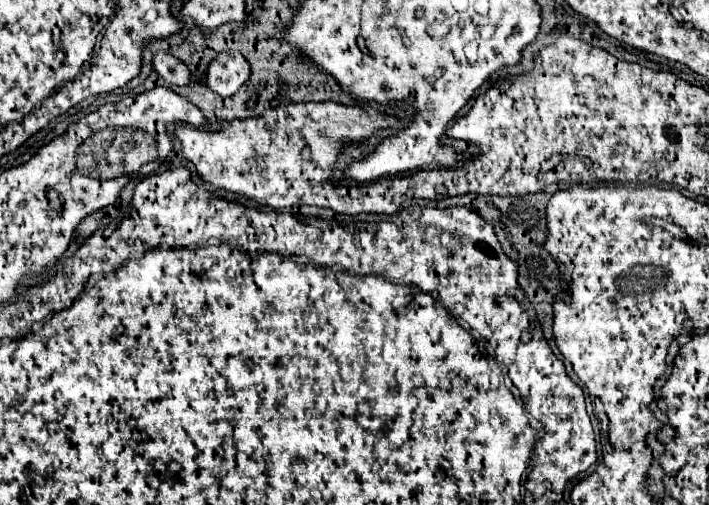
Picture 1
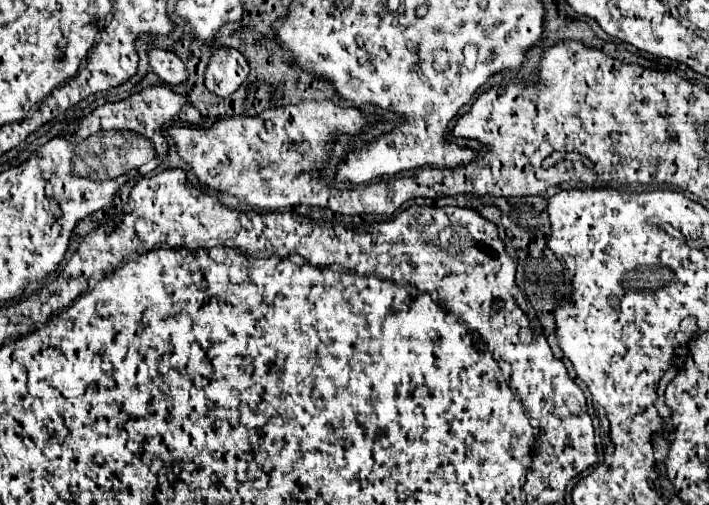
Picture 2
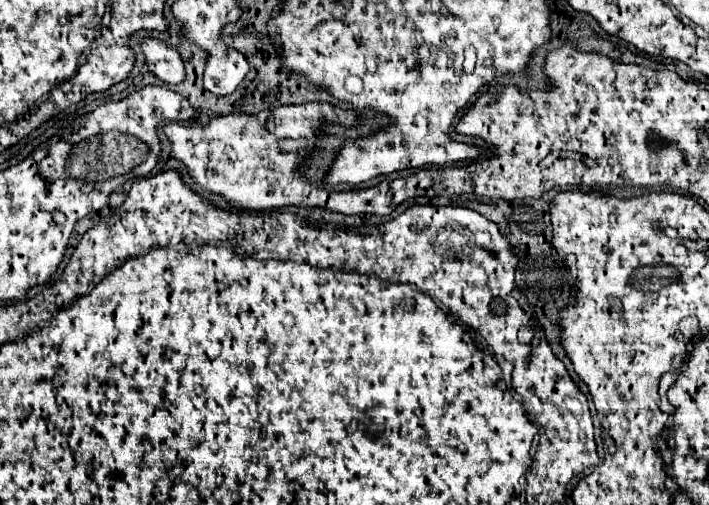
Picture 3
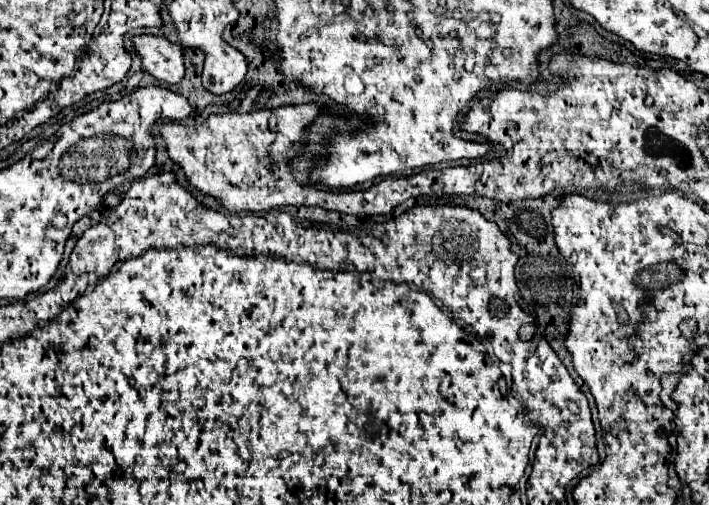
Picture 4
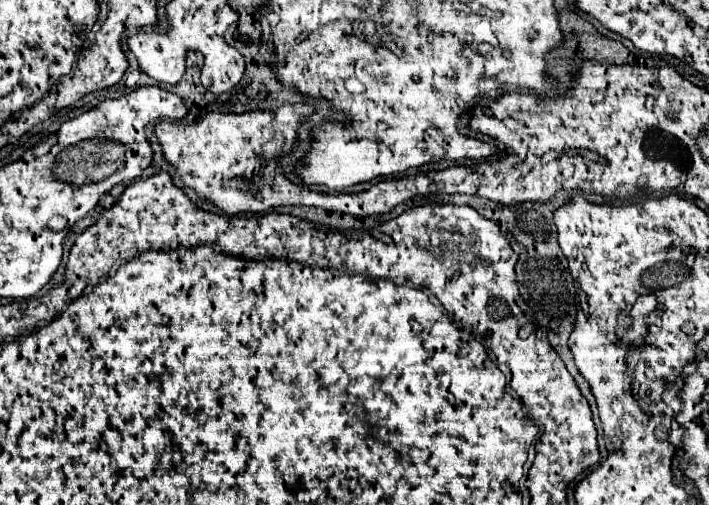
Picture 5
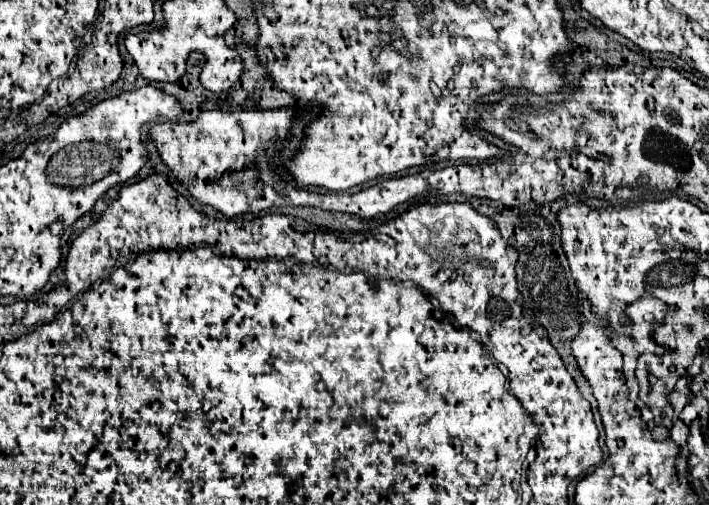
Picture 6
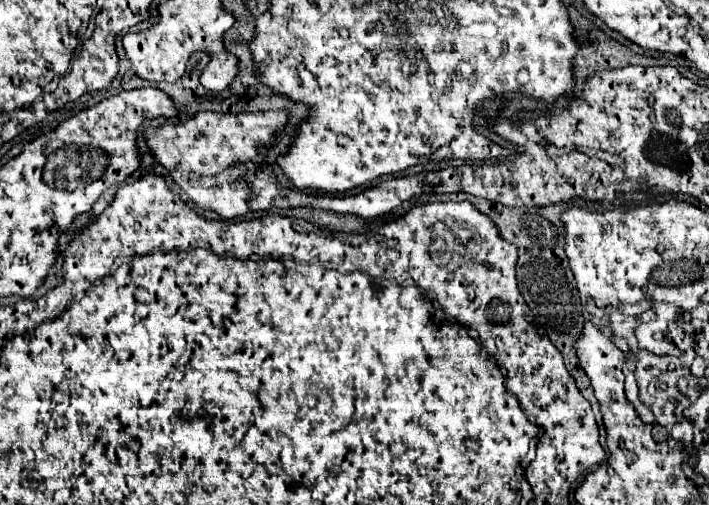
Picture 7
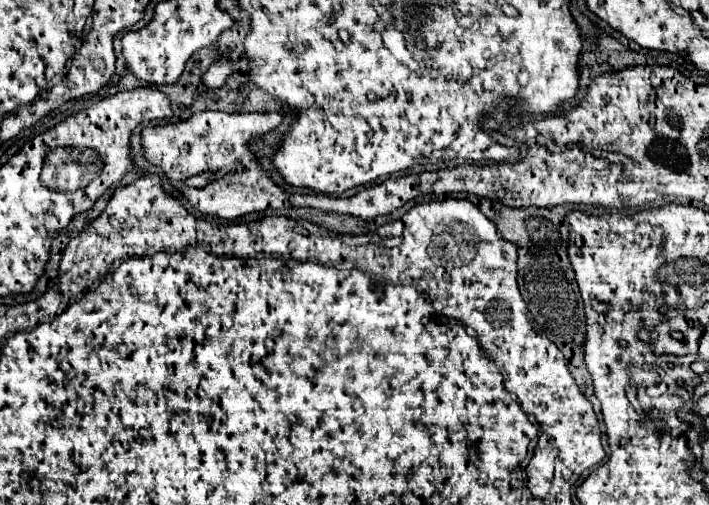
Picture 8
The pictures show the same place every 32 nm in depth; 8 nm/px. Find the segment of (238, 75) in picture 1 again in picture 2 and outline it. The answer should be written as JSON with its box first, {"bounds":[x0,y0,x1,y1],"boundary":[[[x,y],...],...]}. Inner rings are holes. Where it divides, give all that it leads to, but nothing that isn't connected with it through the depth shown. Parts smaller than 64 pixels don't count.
{"bounds":[204,48,250,96],"boundary":[[[218,48],[208,62],[204,85],[216,96],[230,96],[246,80],[250,68],[246,58],[234,48]]]}

